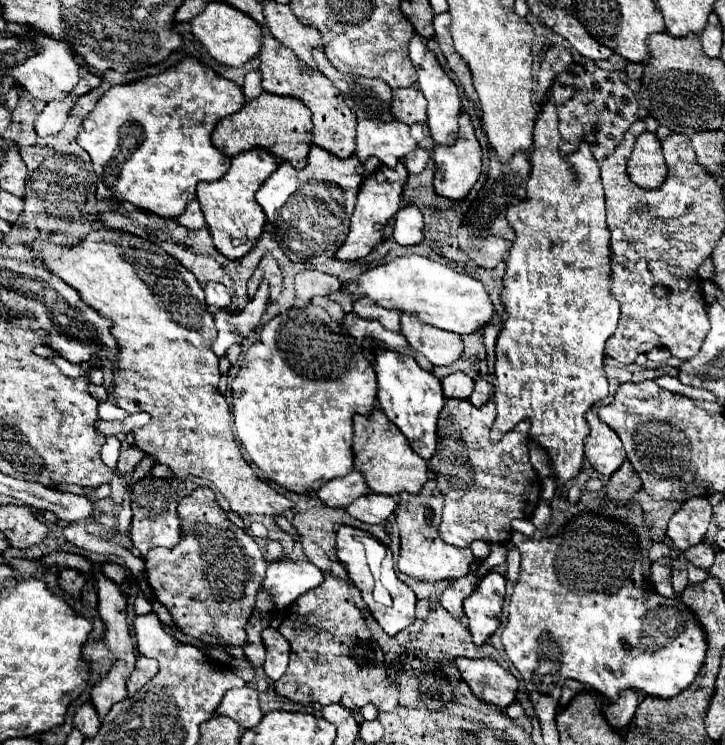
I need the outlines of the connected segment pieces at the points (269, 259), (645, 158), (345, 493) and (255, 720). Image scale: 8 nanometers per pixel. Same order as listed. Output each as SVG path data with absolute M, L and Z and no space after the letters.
M270 252L264 254L258 268L254 270L254 274L248 280L248 296L252 296L258 290L258 284L262 278L266 278L270 284L270 300L276 300L282 292L282 272L280 272L280 268Z
M652 132L636 138L632 156L628 160L628 176L640 188L658 188L666 180L666 162L660 140Z
M352 470L344 478L334 478L316 492L316 496L328 506L348 506L348 502L364 494L370 494L370 488L364 480L364 474L358 470Z
M250 686L228 690L228 694L224 696L220 710L216 714L230 716L242 728L254 728L256 724L260 724L260 720L264 716L260 710L260 702L258 702L258 690L254 690Z

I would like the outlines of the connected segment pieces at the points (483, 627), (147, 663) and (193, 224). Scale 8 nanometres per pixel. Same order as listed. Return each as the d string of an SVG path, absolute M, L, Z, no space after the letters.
M488 572L476 590L464 600L468 630L474 644L484 644L500 628L502 602L506 594L506 578L500 572Z
M136 656L136 666L134 666L134 672L130 674L128 678L128 684L126 684L126 690L128 690L128 696L136 694L136 690L140 690L154 674L158 672L158 662L154 658L146 658L146 656Z
M198 200L188 202L188 206L186 206L184 214L182 214L182 216L178 216L178 222L180 222L182 226L190 228L190 230L204 228L206 220L204 220L204 214L202 214L202 210L200 210L200 206L198 206Z

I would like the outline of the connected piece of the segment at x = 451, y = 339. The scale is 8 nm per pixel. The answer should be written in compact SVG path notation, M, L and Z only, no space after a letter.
M402 314L400 332L416 352L432 362L432 366L448 366L462 356L462 338L458 334L424 326L416 322L416 318L408 318L408 314Z

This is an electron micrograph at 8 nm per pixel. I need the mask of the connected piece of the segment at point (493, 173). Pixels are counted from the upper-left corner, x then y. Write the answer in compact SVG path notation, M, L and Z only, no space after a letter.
M490 150L490 164L488 164L488 180L480 188L476 200L468 208L464 222L458 228L458 244L460 250L470 256L478 266L482 268L496 268L500 262L506 260L510 248L514 230L510 228L506 220L506 208L510 204L518 204L522 196L526 196L526 182L530 176L530 162L524 152L516 154L508 166L502 166L496 158L496 154Z

